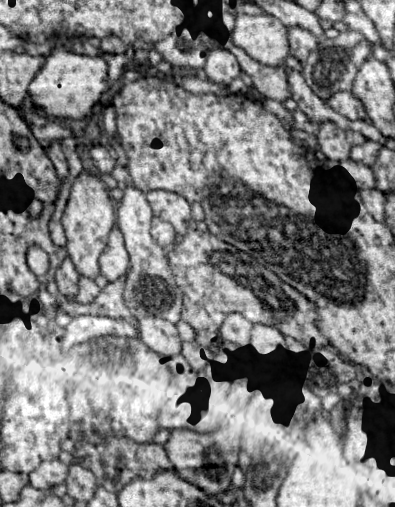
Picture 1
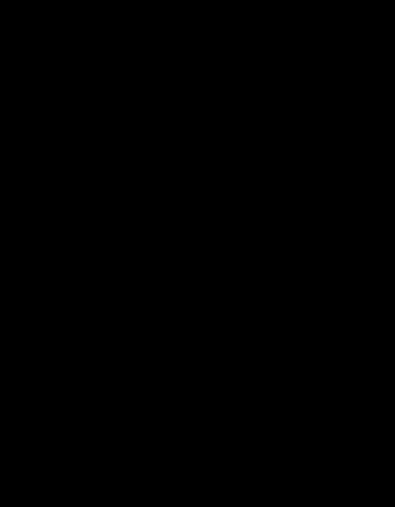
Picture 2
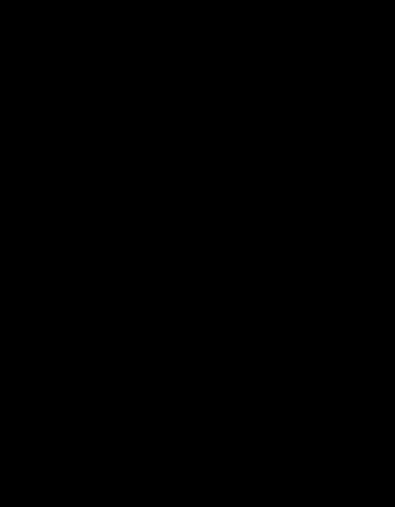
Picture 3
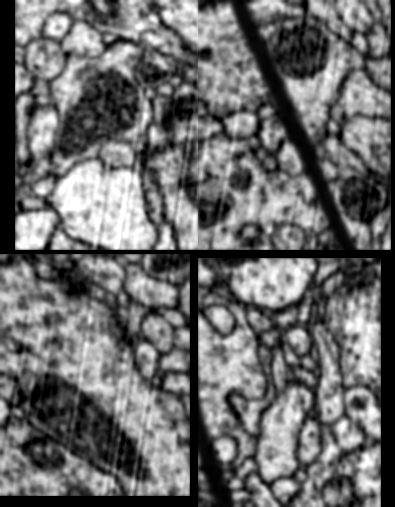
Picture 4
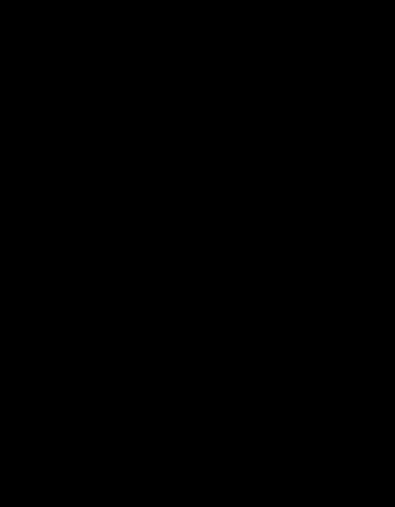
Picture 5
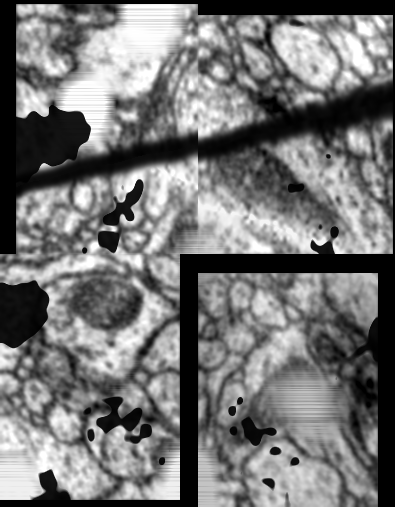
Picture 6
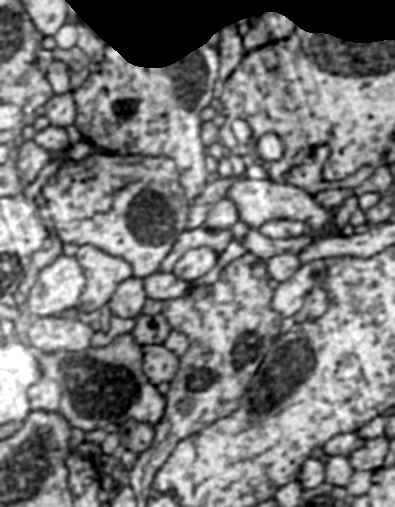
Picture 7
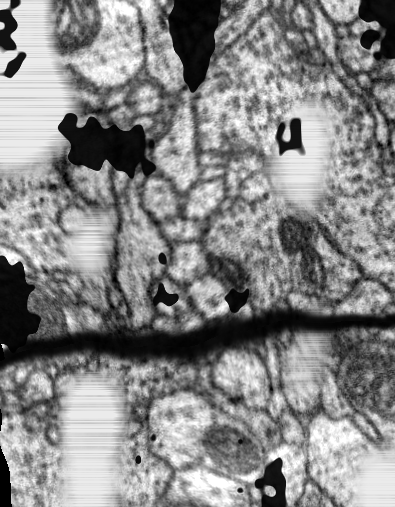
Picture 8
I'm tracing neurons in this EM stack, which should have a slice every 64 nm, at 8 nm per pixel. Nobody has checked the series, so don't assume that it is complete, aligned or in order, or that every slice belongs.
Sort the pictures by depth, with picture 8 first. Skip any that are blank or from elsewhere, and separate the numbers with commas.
8, 7, 4, 6, 1

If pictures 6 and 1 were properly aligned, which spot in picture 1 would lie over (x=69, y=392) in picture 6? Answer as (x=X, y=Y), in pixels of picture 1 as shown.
(x=105, y=471)

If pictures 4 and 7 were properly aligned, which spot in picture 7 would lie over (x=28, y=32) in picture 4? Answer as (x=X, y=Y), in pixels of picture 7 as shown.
(x=172, y=316)

